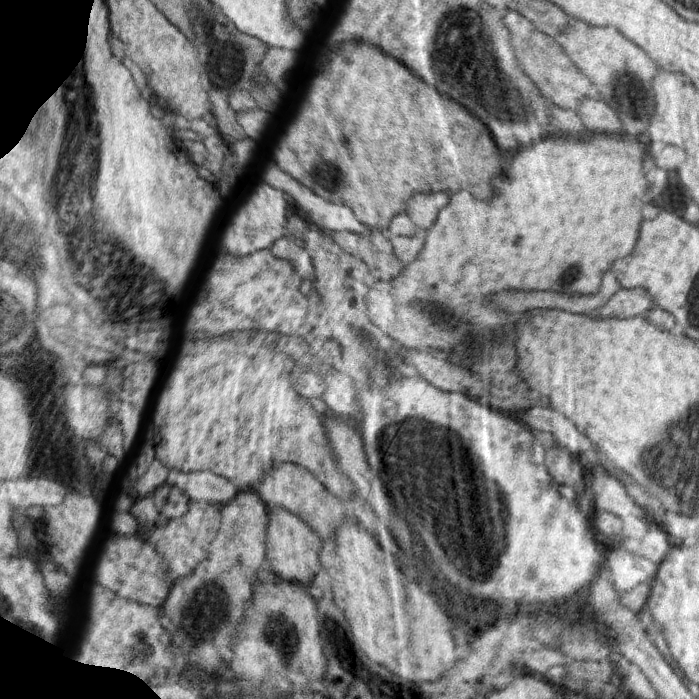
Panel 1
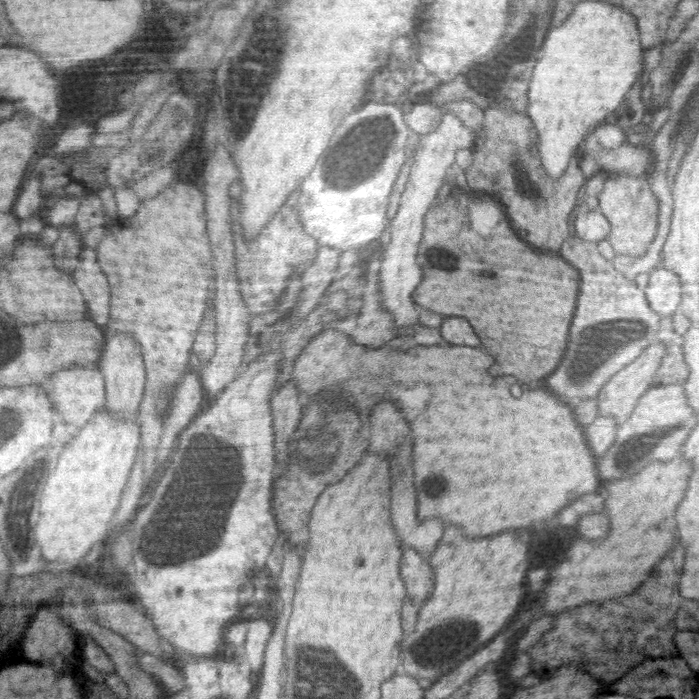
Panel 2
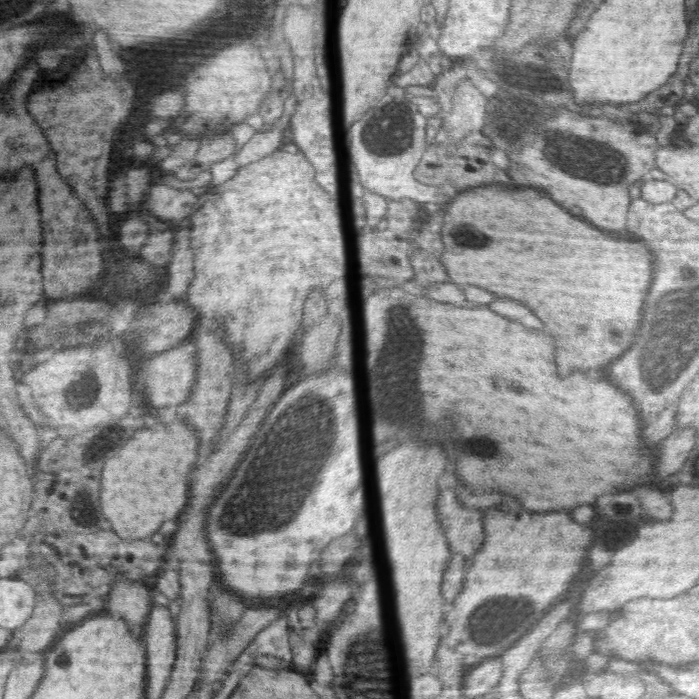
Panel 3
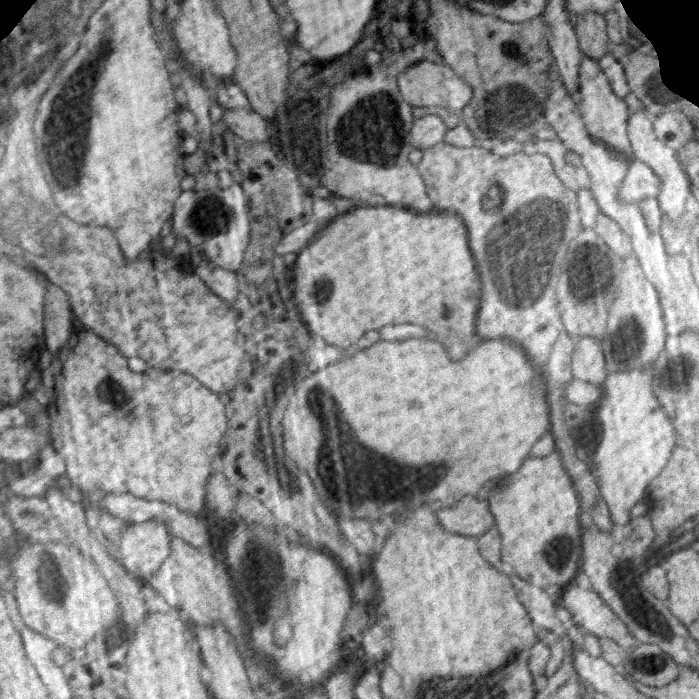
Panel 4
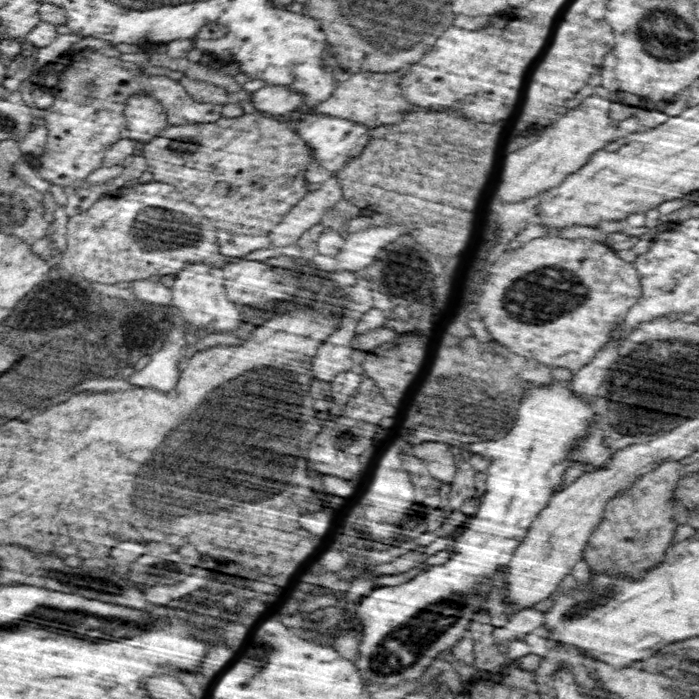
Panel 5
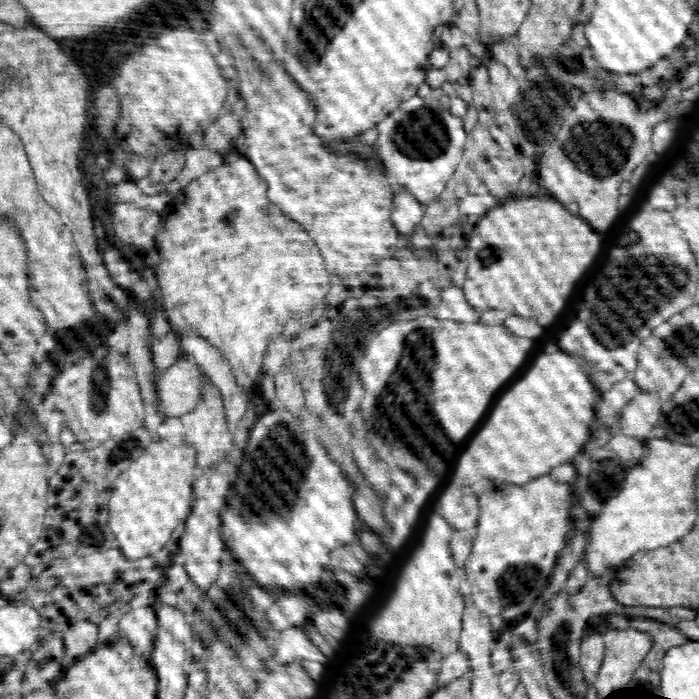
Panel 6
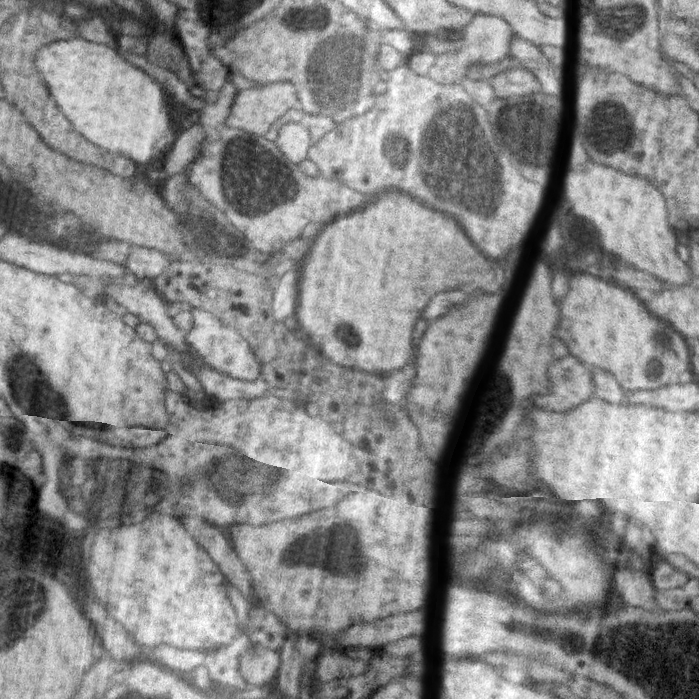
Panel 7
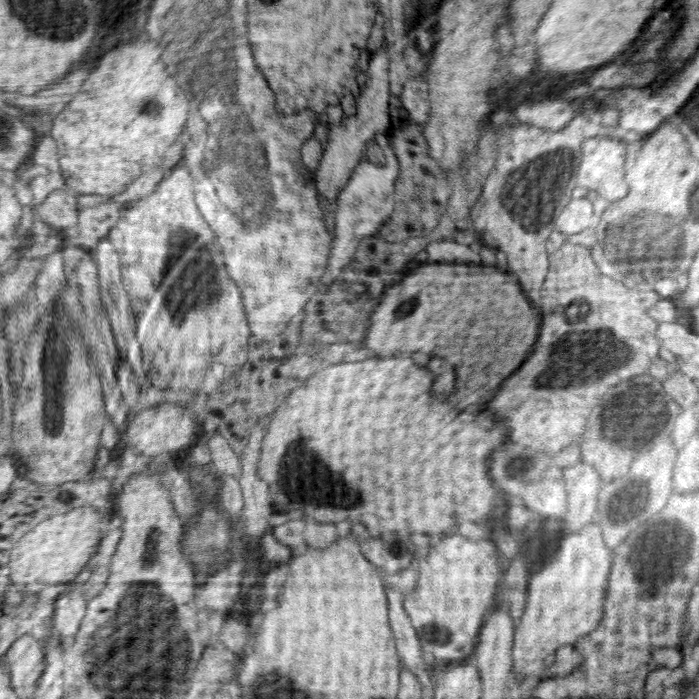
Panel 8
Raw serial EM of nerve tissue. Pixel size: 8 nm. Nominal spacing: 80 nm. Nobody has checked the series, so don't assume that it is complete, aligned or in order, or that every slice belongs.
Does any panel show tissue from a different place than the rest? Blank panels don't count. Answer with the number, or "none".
5

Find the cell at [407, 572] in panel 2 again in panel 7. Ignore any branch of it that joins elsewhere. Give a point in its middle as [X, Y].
[571, 383]

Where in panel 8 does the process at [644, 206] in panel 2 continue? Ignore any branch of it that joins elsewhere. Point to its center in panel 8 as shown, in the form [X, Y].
[602, 164]

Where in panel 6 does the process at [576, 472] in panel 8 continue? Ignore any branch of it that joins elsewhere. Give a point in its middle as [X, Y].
[641, 416]

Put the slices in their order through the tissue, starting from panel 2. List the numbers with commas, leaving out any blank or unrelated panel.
2, 1, 3, 6, 4, 7, 8

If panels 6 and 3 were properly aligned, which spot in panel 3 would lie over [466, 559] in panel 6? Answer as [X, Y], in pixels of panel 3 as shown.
[449, 588]

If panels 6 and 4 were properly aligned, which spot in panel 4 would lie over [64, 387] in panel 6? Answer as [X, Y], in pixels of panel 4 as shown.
[23, 612]

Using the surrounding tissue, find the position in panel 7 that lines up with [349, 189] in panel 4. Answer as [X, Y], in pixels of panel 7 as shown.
[281, 236]

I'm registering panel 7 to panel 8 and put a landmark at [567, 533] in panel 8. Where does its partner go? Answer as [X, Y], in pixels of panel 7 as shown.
[572, 211]

